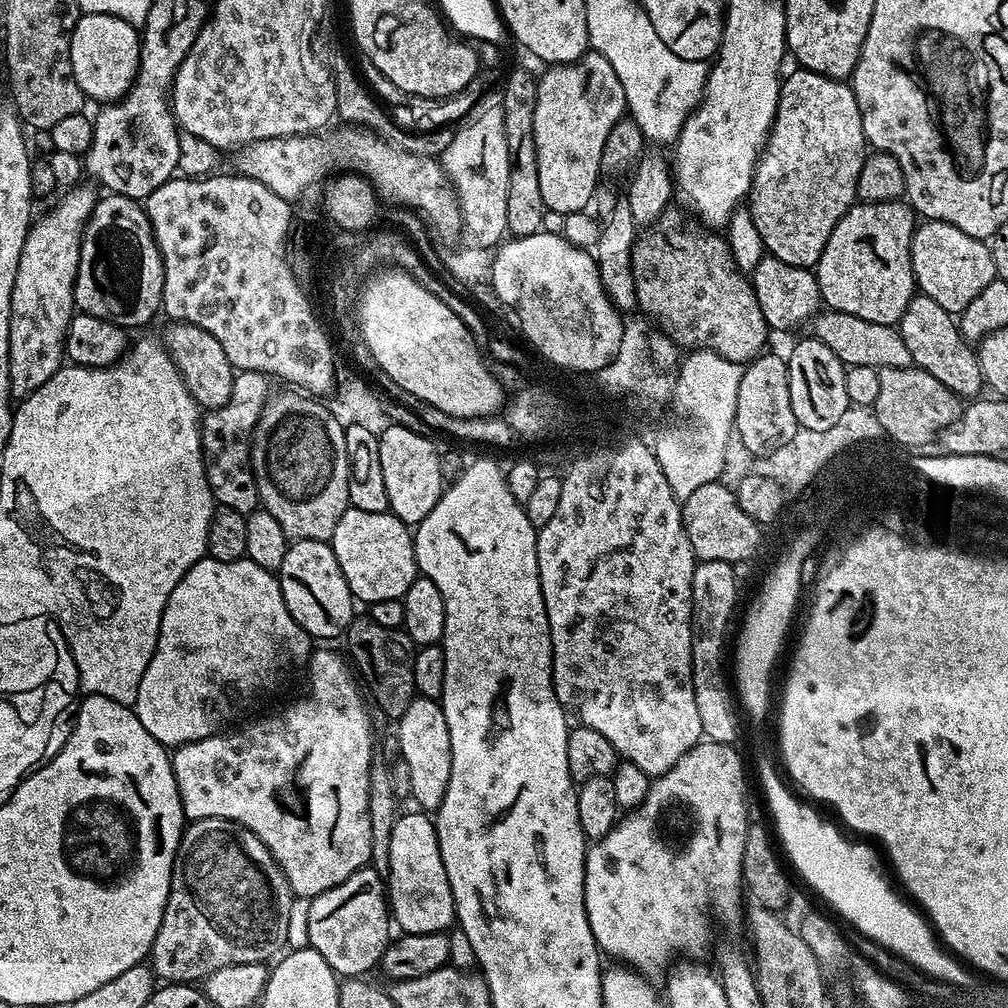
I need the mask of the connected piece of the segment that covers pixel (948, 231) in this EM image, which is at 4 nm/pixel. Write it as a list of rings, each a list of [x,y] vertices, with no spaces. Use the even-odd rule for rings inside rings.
[[[924,220],[917,223],[916,231],[912,233],[910,258],[917,289],[923,295],[934,298],[934,302],[938,302],[938,306],[942,306],[942,310],[950,314],[964,312],[966,306],[970,306],[970,302],[974,302],[974,298],[978,298],[978,294],[982,294],[982,290],[986,290],[986,286],[990,286],[990,282],[997,279],[991,247],[970,234],[962,234],[962,230],[958,230],[958,226],[950,226],[950,222]]]

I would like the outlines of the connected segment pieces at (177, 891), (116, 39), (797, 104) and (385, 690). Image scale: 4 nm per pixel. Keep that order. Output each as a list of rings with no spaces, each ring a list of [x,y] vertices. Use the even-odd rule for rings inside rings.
[[[226,818],[193,820],[185,827],[180,839],[180,845],[176,851],[176,861],[172,867],[170,894],[162,914],[162,926],[158,926],[158,934],[152,943],[150,967],[161,981],[174,984],[192,984],[193,982],[203,981],[210,974],[214,974],[214,970],[218,970],[222,966],[234,966],[235,964],[245,964],[246,962],[264,964],[271,961],[285,947],[285,945],[283,946],[284,939],[287,938],[288,927],[292,924],[292,903],[294,903],[292,888],[288,885],[288,880],[284,876],[284,871],[280,868],[280,863],[274,859],[270,854],[270,850],[253,832]]]
[[[93,12],[81,15],[70,38],[70,66],[89,101],[115,102],[128,93],[140,68],[140,37],[137,25],[117,16]]]
[[[797,67],[795,71],[789,76],[787,73],[780,85],[778,110],[772,128],[768,131],[768,140],[760,152],[760,161],[756,163],[756,173],[752,179],[752,189],[746,197],[746,207],[748,213],[754,218],[754,227],[757,228],[758,234],[762,234],[762,242],[767,255],[782,258],[782,262],[790,262],[790,266],[815,269],[816,263],[822,258],[822,250],[826,250],[826,242],[830,238],[830,234],[834,234],[834,226],[838,226],[838,222],[847,214],[848,209],[857,203],[858,170],[862,170],[862,162],[866,155],[866,141],[862,130],[862,114],[858,110],[858,102],[852,93],[851,83],[843,80],[831,80],[828,76],[811,72],[802,67]]]
[[[364,614],[357,615],[348,625],[347,640],[349,652],[347,655],[362,680],[364,675],[363,683],[366,688],[368,683],[367,691],[370,696],[372,691],[372,696],[376,699],[375,707],[388,718],[398,718],[406,714],[406,706],[410,706],[410,702],[417,695],[412,669],[414,645],[409,640],[408,633],[398,628],[378,626],[378,622],[374,622],[371,615]]]

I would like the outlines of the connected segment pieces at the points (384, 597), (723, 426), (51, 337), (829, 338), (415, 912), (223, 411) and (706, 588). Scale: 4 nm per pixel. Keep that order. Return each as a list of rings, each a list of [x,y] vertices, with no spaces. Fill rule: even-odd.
[[[348,507],[338,518],[330,543],[353,597],[364,606],[401,599],[418,578],[413,533],[389,511],[370,514],[370,510]]]
[[[706,348],[689,351],[681,359],[670,403],[675,419],[659,436],[656,452],[662,474],[666,474],[666,482],[670,482],[677,500],[683,502],[698,486],[715,484],[723,477],[720,475],[728,456],[728,439],[734,436],[738,382],[742,382],[743,373],[741,365],[726,361]]]
[[[92,188],[70,189],[41,220],[39,217],[33,223],[30,234],[26,234],[26,246],[22,246],[22,258],[18,262],[18,274],[10,298],[12,317],[8,320],[8,365],[13,397],[29,396],[65,363],[64,339],[68,336],[76,308],[74,282],[84,228],[98,199],[97,189]]]
[[[826,308],[818,312],[810,322],[813,339],[820,340],[830,347],[839,360],[847,367],[854,365],[871,368],[906,369],[914,366],[910,350],[903,342],[899,329],[895,325],[868,322],[864,318],[854,318],[852,314]]]
[[[423,811],[401,813],[392,828],[386,895],[393,923],[405,935],[447,931],[456,919],[453,891],[438,849],[435,821]]]
[[[237,371],[232,378],[232,396],[226,406],[203,413],[200,437],[204,447],[204,465],[217,505],[242,513],[257,511],[256,479],[252,473],[252,431],[270,395],[269,377],[263,372]]]
[[[702,560],[697,563],[692,579],[692,681],[698,718],[702,718],[704,736],[714,744],[735,745],[740,736],[742,720],[734,703],[730,676],[724,673],[724,631],[736,604],[736,571],[721,560]]]

